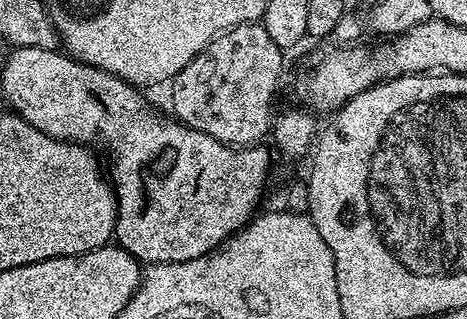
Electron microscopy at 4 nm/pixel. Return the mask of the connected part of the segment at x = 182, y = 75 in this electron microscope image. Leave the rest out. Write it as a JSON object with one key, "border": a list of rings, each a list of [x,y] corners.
{"border":[[[245,21],[243,25],[223,29],[169,82],[170,97],[174,100],[173,116],[189,129],[212,135],[212,139],[223,141],[225,145],[249,147],[265,142],[274,127],[274,96],[277,95],[278,84],[282,81],[282,57],[283,49],[272,43],[268,31],[264,31],[258,21]]]}

